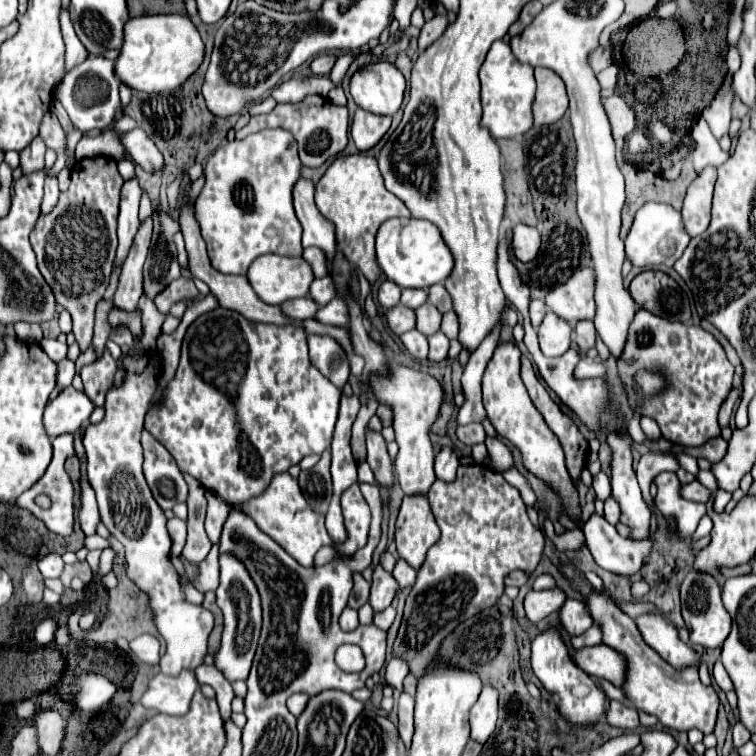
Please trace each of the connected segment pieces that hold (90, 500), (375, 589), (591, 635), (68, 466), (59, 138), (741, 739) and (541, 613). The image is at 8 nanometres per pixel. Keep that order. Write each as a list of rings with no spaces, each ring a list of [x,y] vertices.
[[[80,481],[82,485],[82,509],[80,509],[80,527],[86,535],[96,533],[96,527],[100,523],[100,513],[98,513],[98,505],[96,505],[96,497],[94,497],[94,489],[86,483]]]
[[[380,563],[374,569],[374,579],[372,579],[372,593],[370,593],[370,605],[374,611],[384,611],[394,595],[396,595],[396,579],[392,579],[392,573],[386,571]]]
[[[592,625],[586,633],[582,633],[578,637],[572,637],[572,647],[574,649],[584,649],[584,647],[590,647],[590,645],[600,645],[600,643],[602,643],[600,625]]]
[[[73,455],[69,459],[67,459],[65,463],[65,469],[70,475],[71,481],[74,485],[74,505],[76,507],[76,510],[78,512],[79,510],[79,505],[80,505],[80,485],[79,485],[79,479],[80,479],[80,466],[79,466],[79,459],[76,455]]]
[[[46,113],[44,115],[42,125],[40,125],[40,135],[44,137],[48,149],[53,149],[57,154],[55,164],[48,170],[49,175],[57,176],[66,167],[66,156],[64,153],[66,148],[66,133],[60,127],[60,123],[58,123],[54,113]]]
[[[738,721],[732,728],[732,740],[735,748],[739,748],[751,739],[751,733]]]
[[[546,589],[546,591],[530,591],[524,599],[526,617],[532,623],[538,623],[546,615],[558,611],[566,601],[566,593],[562,589]]]

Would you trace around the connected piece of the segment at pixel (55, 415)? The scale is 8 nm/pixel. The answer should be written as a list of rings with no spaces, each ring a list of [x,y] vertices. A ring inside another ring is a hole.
[[[72,385],[62,389],[44,409],[44,429],[48,437],[56,439],[64,433],[76,433],[88,421],[92,409],[92,401]]]

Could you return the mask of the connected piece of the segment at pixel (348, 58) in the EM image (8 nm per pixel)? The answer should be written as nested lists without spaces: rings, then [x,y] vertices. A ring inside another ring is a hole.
[[[346,52],[338,57],[331,73],[330,80],[335,84],[339,84],[344,76],[346,75],[347,70],[349,69],[350,64],[357,57],[355,52]]]

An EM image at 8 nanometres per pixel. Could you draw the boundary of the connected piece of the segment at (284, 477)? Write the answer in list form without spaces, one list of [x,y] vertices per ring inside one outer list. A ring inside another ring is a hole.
[[[290,473],[274,475],[272,483],[266,487],[264,495],[260,495],[260,497],[256,495],[248,503],[234,505],[234,509],[252,517],[260,531],[270,535],[282,549],[286,549],[304,567],[314,565],[312,559],[322,545],[332,545],[332,541],[326,533],[324,515],[314,513],[314,510],[306,503],[298,481],[294,477],[290,477]]]

